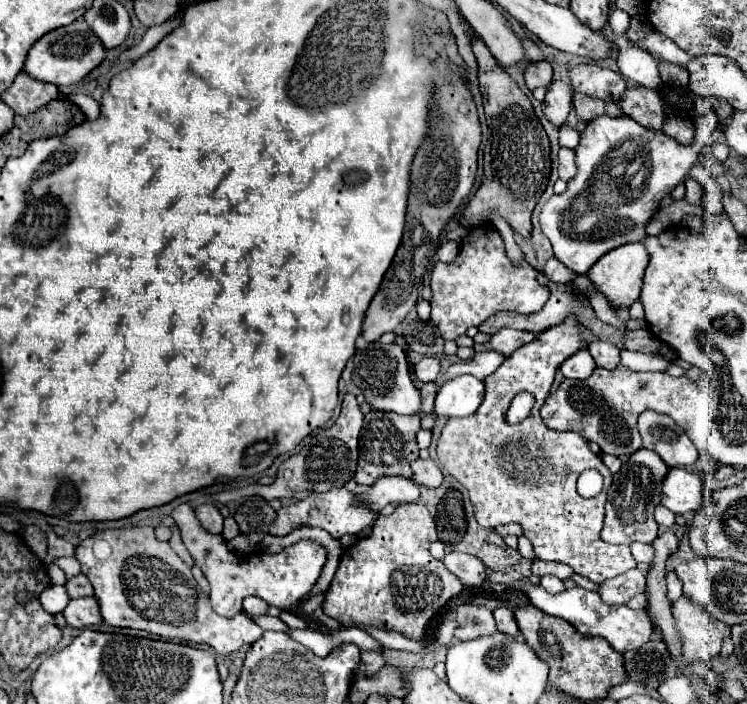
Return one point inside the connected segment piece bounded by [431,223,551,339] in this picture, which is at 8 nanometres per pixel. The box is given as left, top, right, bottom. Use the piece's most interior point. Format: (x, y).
(481, 281)

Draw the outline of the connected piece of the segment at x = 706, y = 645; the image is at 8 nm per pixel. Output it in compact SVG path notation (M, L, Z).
M687 597L673 603L673 615L683 637L681 653L689 663L709 661L711 657L719 655L723 639L731 633L729 625L713 619L705 609L697 607Z

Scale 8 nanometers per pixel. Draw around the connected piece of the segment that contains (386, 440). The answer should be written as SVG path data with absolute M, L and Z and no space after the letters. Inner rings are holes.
M369 411L363 419L363 429L359 437L359 465L355 471L355 481L361 485L373 485L379 477L397 475L397 477L413 477L411 461L419 457L419 447L415 441L415 433L421 427L421 417L415 415L397 415L385 411Z

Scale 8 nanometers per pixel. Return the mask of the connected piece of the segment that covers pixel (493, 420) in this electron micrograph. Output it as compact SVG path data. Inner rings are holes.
M569 315L561 325L555 325L549 331L547 329L541 331L535 337L535 341L525 343L511 357L507 357L501 363L501 367L485 379L487 393L485 393L485 401L479 405L479 409L471 417L451 417L447 421L447 425L441 431L439 443L437 443L437 457L439 457L441 465L445 467L445 471L451 477L455 477L469 491L471 503L475 507L475 519L479 525L497 527L497 525L505 525L505 523L519 523L523 527L525 537L533 543L537 559L571 565L575 573L591 579L593 583L603 583L605 579L621 575L637 565L629 547L609 545L609 543L601 541L601 537L599 537L603 517L605 517L605 495L611 487L613 475L603 465L601 457L589 449L589 443L579 433L553 431L541 421L541 415L539 415L539 409L545 403L545 397L549 395L551 383L553 383L555 373L561 367L561 363L567 357L575 355L579 349L587 347L585 341L581 341L583 327L585 325L579 323L579 319L575 315ZM521 391L531 393L535 397L535 405L527 419L523 419L519 425L509 425L505 419L507 409L509 409L513 397L519 395ZM585 469L597 469L605 479L601 495L597 495L593 499L583 499L575 489L577 477Z

